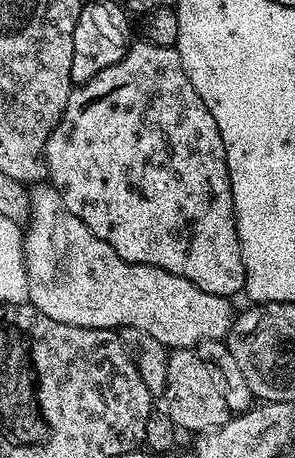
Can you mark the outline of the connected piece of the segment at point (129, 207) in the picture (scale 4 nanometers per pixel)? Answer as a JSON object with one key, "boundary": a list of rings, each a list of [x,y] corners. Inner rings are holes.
{"boundary":[[[131,43],[116,66],[100,70],[96,78],[71,91],[68,106],[46,143],[49,183],[62,193],[64,206],[96,238],[108,242],[120,258],[188,278],[208,294],[234,298],[246,287],[246,271],[234,221],[226,151],[216,118],[196,94],[177,47],[141,43]]]}

